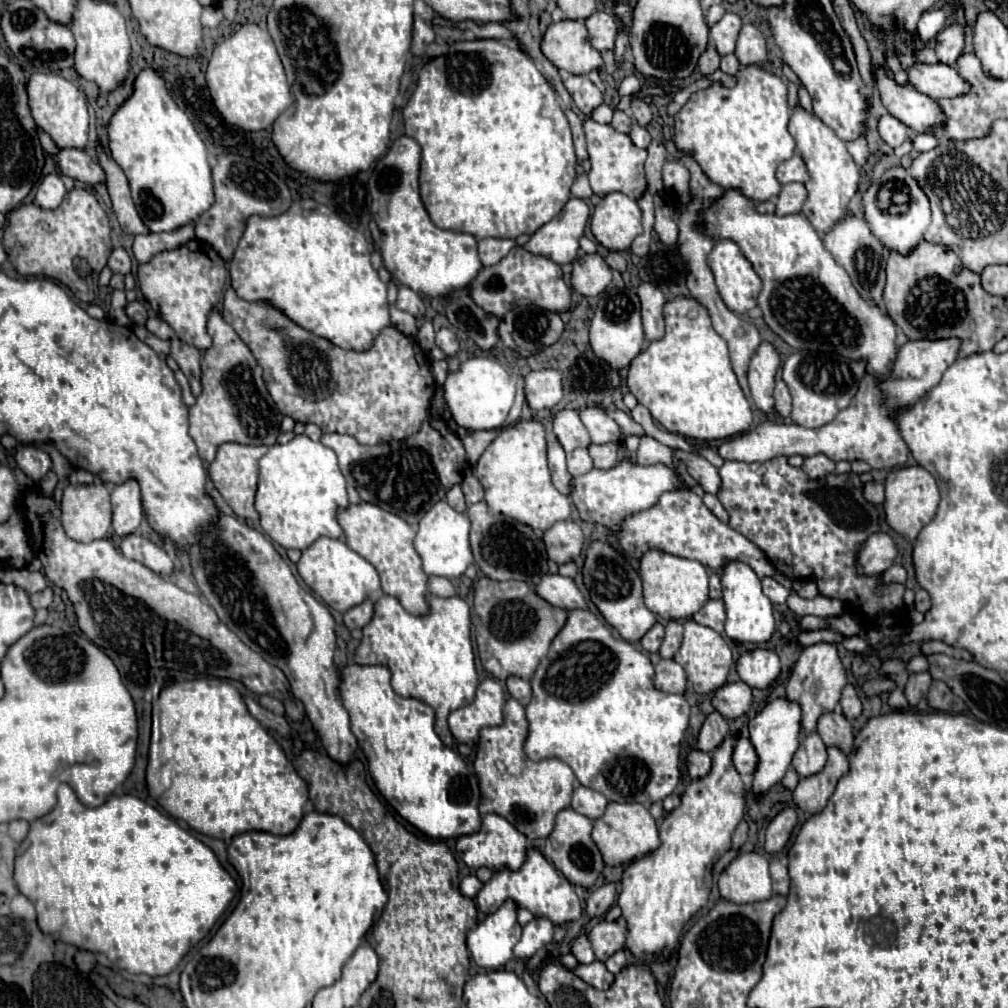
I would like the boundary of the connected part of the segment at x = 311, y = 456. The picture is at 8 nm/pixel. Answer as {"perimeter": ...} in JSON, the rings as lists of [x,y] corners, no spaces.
{"perimeter":[[[306,434],[294,436],[286,444],[270,446],[268,454],[262,456],[260,460],[260,478],[258,478],[258,492],[256,492],[254,506],[256,512],[260,514],[262,530],[286,550],[290,548],[306,550],[320,536],[340,538],[342,528],[336,522],[336,510],[348,506],[348,494],[346,494],[346,480],[338,468],[334,450],[326,448],[322,442],[312,442]]]}

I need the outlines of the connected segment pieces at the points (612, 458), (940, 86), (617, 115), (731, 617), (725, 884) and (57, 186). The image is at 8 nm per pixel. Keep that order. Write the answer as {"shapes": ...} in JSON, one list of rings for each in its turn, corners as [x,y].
{"shapes":[[[[610,442],[610,444],[590,444],[588,452],[594,460],[594,468],[602,468],[608,470],[618,462],[618,450],[620,444],[618,442]]],[[[914,62],[908,68],[908,84],[934,100],[954,98],[968,92],[970,88],[968,82],[958,76],[954,66],[920,64],[920,62]]],[[[616,110],[614,112],[614,118],[612,118],[612,128],[614,130],[618,130],[618,132],[624,132],[624,134],[628,134],[630,132],[630,128],[632,128],[632,118],[628,116],[628,114],[624,114],[622,110]]],[[[728,562],[722,570],[722,590],[724,590],[724,604],[726,604],[726,636],[738,642],[750,642],[750,644],[760,644],[770,640],[776,622],[772,616],[772,602],[768,600],[768,596],[764,596],[762,586],[760,586],[760,578],[756,576],[756,572],[744,564],[744,562]]],[[[758,852],[738,854],[720,874],[718,888],[722,898],[736,904],[768,900],[772,896],[772,880],[766,855]]],[[[48,174],[36,190],[36,204],[44,210],[56,210],[66,194],[64,182],[58,174]]]]}

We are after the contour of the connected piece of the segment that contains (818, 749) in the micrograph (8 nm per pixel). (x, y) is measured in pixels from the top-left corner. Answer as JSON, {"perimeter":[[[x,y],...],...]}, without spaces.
{"perimeter":[[[810,732],[800,740],[800,746],[794,754],[792,768],[798,772],[798,776],[812,776],[820,772],[826,764],[826,744],[818,736],[818,732]]]}

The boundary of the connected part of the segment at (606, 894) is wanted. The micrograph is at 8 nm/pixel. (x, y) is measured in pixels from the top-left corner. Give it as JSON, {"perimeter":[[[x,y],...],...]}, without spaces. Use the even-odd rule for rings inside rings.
{"perimeter":[[[604,884],[602,888],[594,890],[590,894],[590,898],[586,900],[586,912],[590,918],[602,918],[610,906],[614,904],[614,896],[616,896],[616,886],[614,884]]]}

